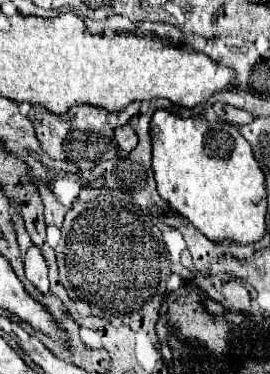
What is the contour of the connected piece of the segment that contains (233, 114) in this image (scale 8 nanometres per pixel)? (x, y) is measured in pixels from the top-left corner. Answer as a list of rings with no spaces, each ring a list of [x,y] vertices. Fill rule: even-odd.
[[[224,106],[224,120],[230,124],[236,124],[236,126],[244,126],[244,124],[250,124],[254,120],[254,116],[246,110],[240,110],[234,106]]]

